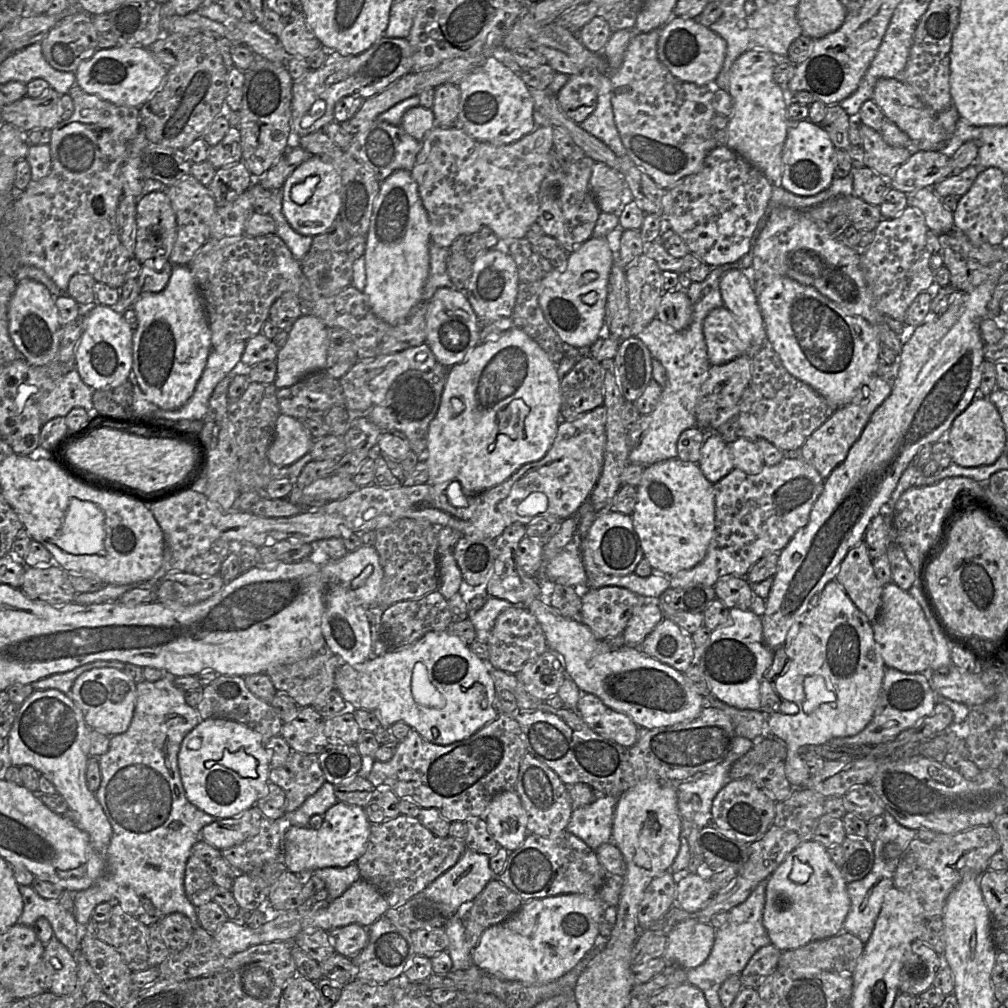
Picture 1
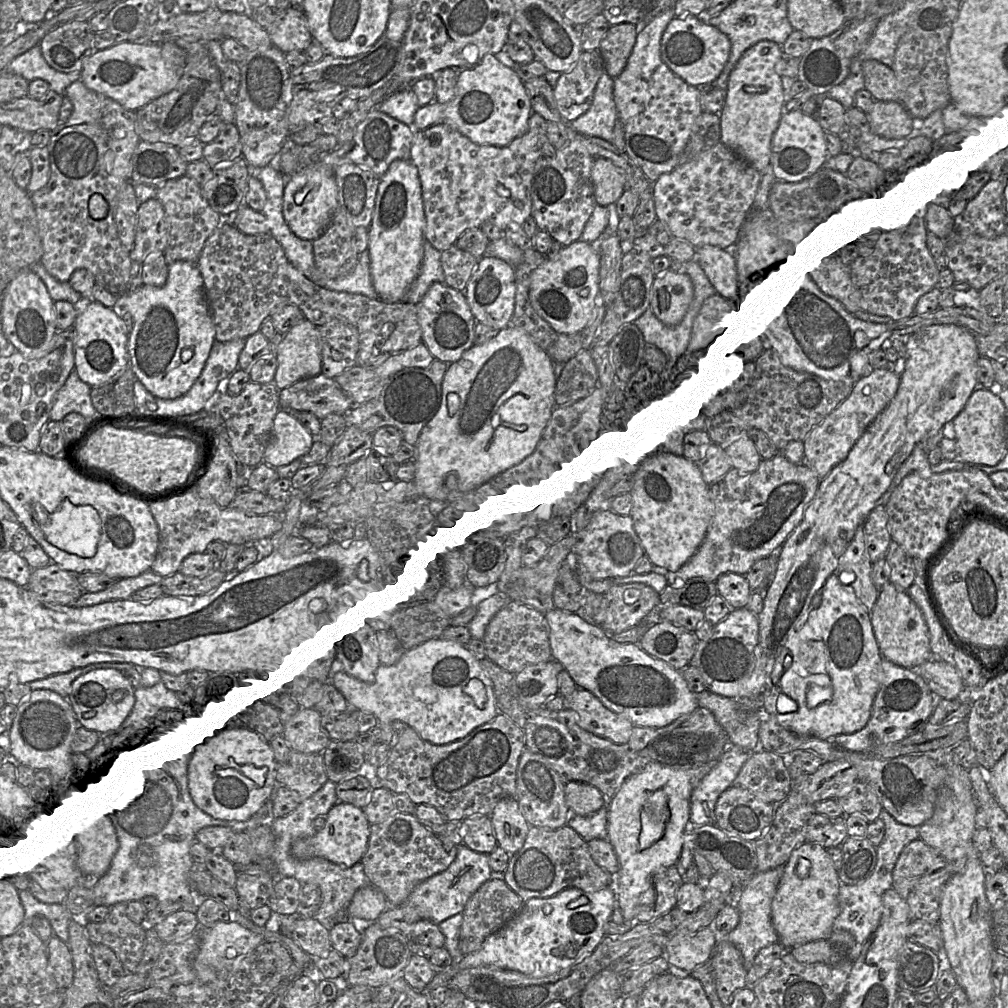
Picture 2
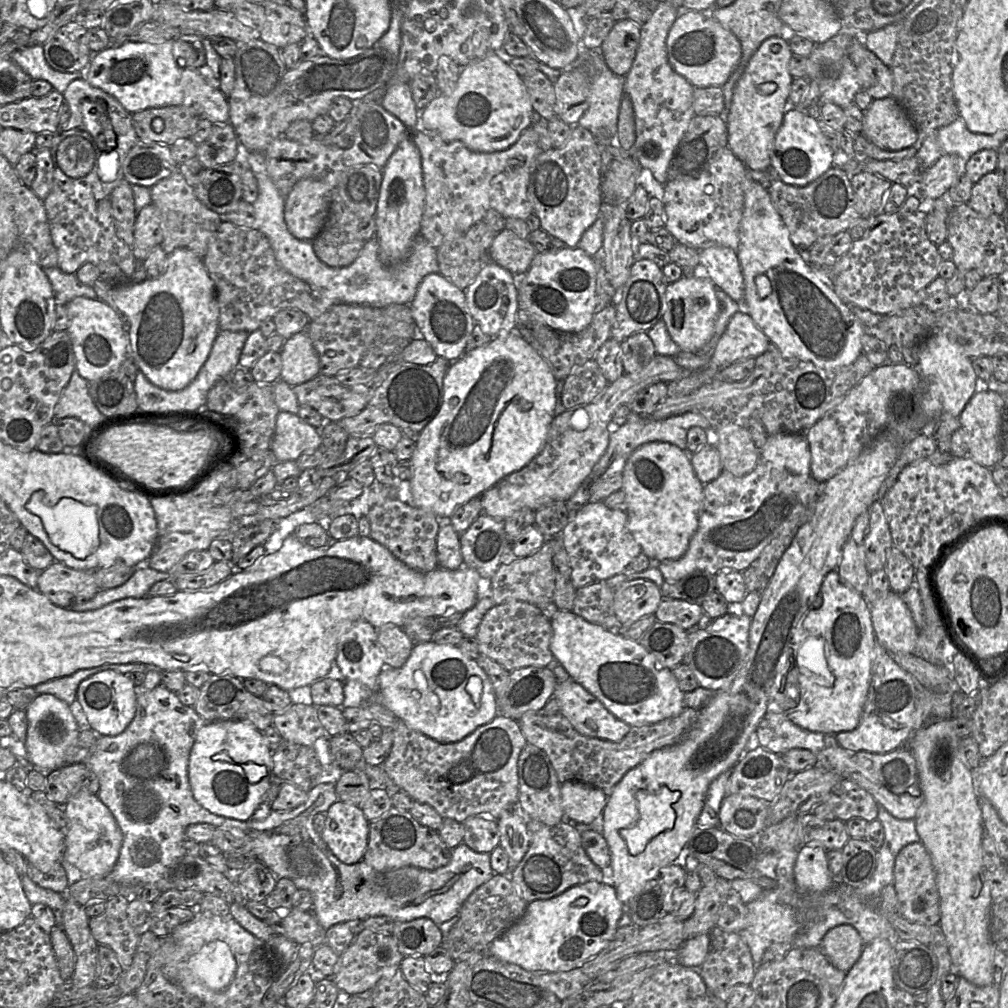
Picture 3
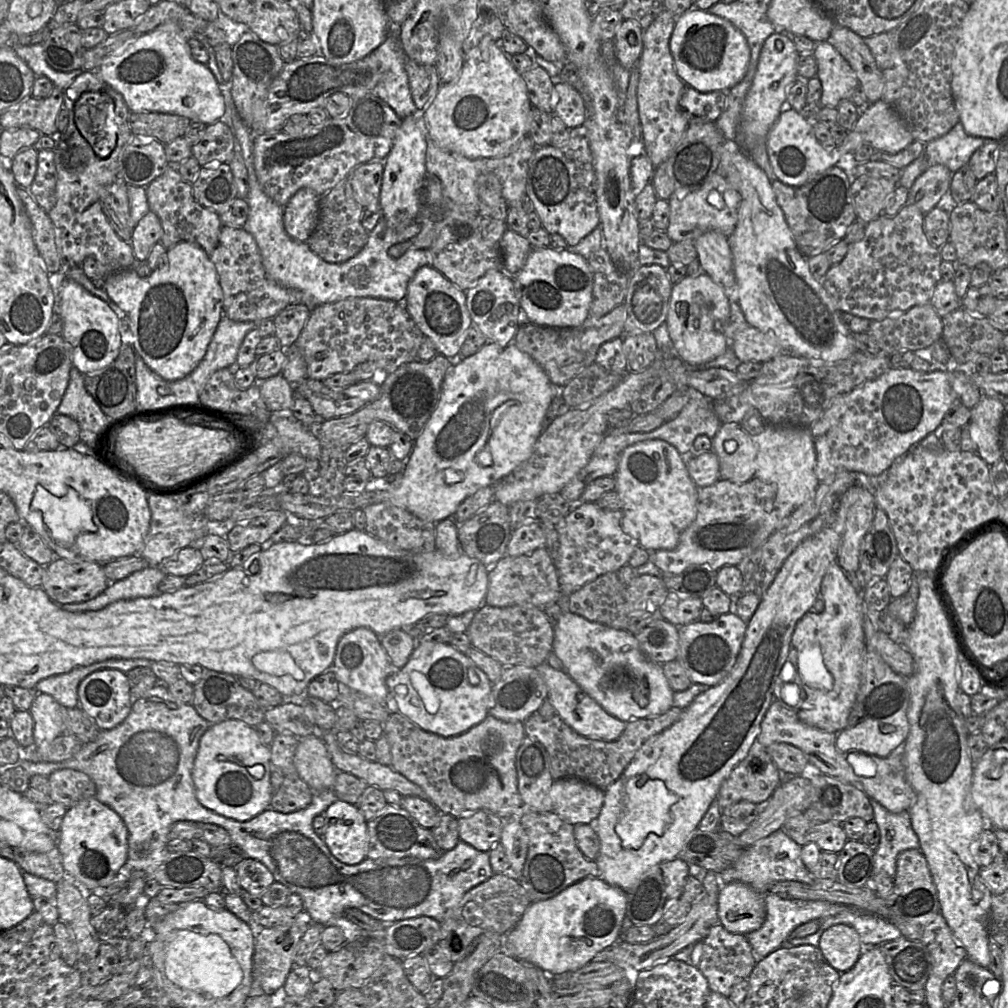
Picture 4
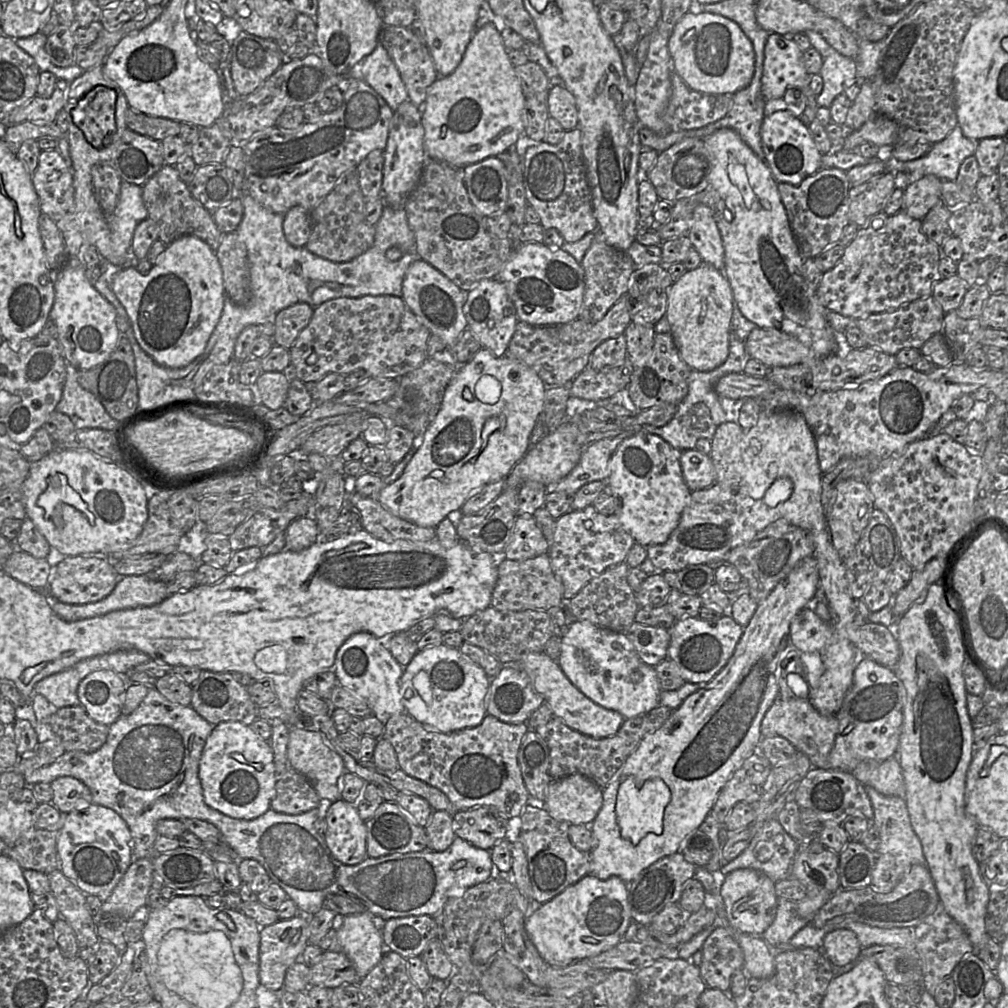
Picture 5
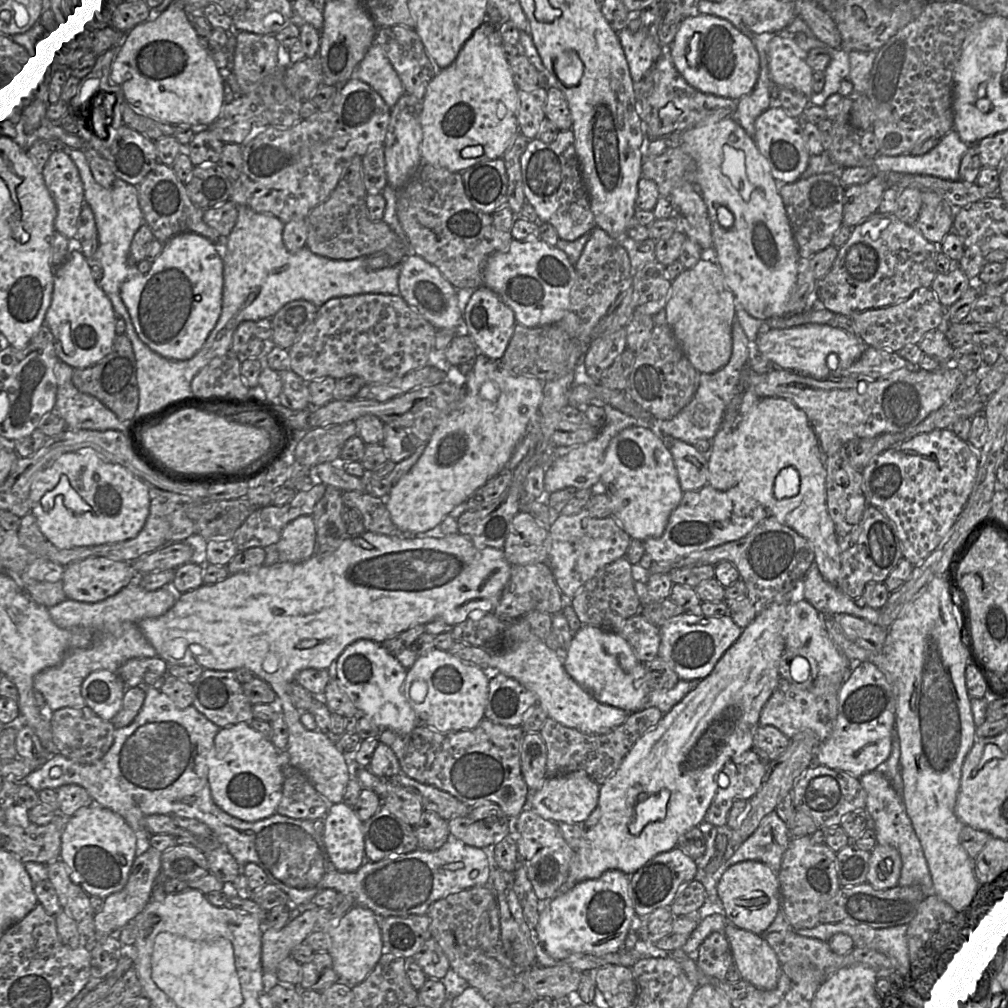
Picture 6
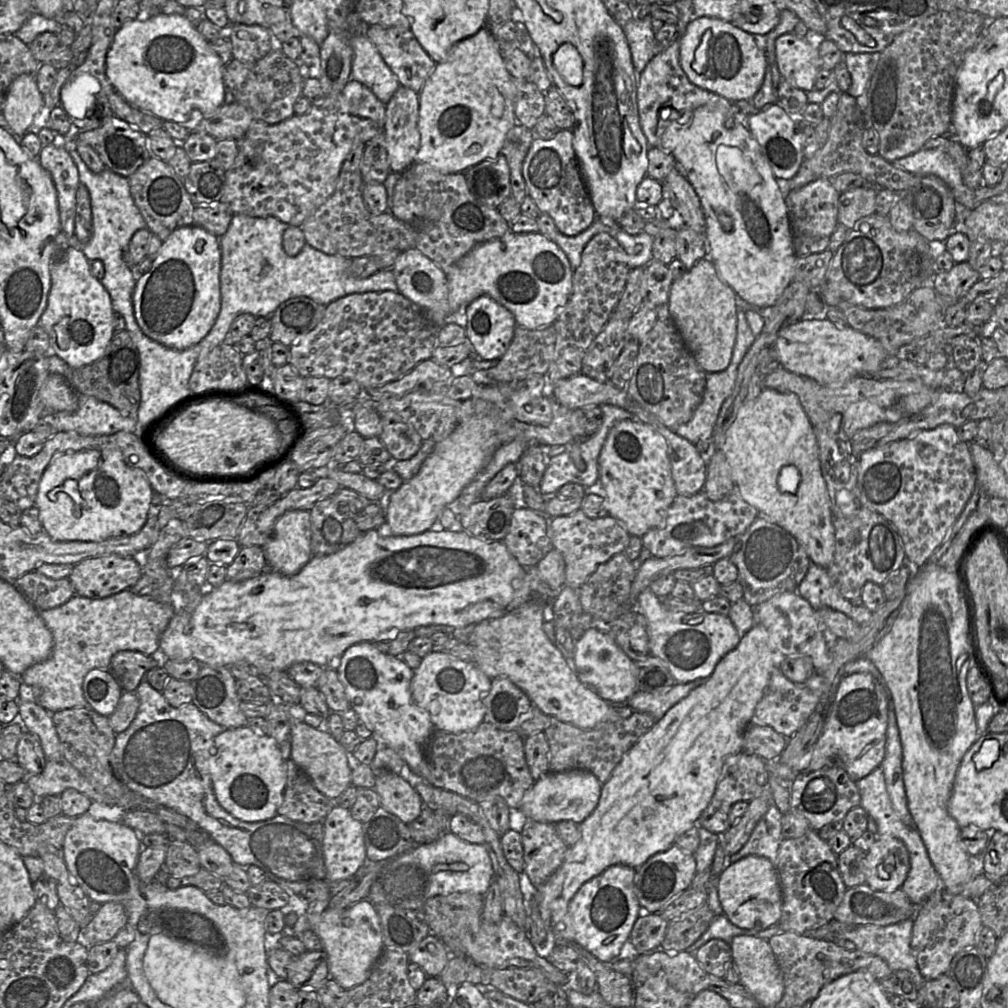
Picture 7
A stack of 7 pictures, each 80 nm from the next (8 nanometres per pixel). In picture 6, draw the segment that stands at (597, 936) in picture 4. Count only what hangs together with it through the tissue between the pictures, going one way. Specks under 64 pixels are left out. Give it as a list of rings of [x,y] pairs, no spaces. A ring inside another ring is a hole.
[[[618,869],[606,870],[600,877],[577,883],[563,894],[555,895],[544,906],[534,928],[537,939],[546,953],[555,960],[564,960],[573,953],[604,955],[616,952],[624,947],[624,940],[629,931],[635,911],[629,896],[630,876]]]

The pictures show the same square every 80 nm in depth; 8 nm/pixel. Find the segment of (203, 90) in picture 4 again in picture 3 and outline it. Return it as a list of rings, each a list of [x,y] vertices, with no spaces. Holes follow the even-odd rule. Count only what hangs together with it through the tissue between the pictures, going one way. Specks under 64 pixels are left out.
[[[173,40],[159,44],[147,42],[127,42],[119,47],[107,47],[93,53],[86,70],[86,81],[104,92],[114,96],[130,113],[147,108],[183,105],[194,108],[201,119],[208,119],[213,124],[228,122],[229,103],[219,88],[211,86],[198,68],[180,67],[173,56]]]

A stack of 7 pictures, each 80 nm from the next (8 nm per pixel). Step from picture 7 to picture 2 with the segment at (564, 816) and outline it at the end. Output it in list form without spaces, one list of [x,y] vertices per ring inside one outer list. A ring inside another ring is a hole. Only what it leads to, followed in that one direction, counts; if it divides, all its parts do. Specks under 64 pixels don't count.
[[[571,781],[565,784],[565,800],[571,815],[589,816],[607,804],[607,798],[588,783]]]

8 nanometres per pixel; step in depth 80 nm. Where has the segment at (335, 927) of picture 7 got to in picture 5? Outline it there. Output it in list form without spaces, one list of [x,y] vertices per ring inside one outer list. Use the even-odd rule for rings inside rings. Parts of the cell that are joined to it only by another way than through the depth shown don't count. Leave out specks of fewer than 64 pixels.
[[[366,910],[346,915],[336,930],[339,949],[351,960],[360,978],[386,953],[382,931],[374,925],[373,916]]]

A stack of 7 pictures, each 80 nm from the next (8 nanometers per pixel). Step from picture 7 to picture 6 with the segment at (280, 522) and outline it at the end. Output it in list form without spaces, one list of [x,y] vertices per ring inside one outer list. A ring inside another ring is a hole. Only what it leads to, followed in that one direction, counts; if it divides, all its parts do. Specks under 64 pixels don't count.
[[[302,515],[282,530],[275,547],[281,562],[302,563],[315,553],[316,528],[310,515]]]

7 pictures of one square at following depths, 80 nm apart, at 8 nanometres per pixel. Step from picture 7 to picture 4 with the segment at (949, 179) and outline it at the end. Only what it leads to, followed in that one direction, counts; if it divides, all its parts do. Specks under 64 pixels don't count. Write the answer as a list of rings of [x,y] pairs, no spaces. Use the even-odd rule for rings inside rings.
[[[959,121],[947,134],[925,144],[928,167],[942,164],[955,173],[986,141],[993,140],[967,134]]]

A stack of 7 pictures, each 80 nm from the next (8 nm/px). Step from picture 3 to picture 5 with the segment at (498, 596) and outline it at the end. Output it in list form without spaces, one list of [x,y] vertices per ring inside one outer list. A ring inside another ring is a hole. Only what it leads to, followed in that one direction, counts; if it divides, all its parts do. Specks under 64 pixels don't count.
[[[548,554],[524,561],[499,561],[498,578],[492,592],[491,607],[499,611],[549,611],[563,606],[563,586],[558,581]]]

